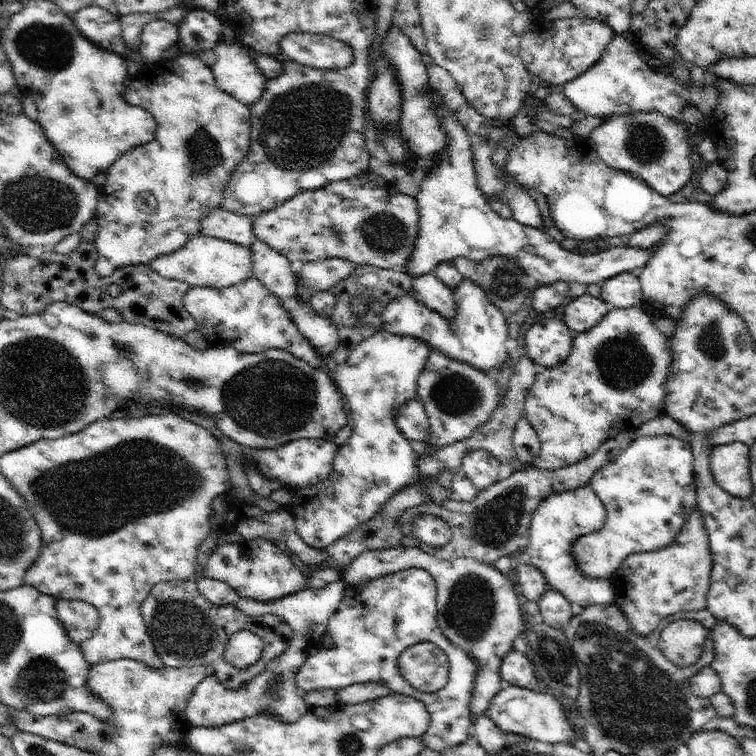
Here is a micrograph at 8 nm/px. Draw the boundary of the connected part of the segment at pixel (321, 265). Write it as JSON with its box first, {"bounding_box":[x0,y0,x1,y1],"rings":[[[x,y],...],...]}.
{"bounding_box":[297,258,358,292],"rings":[[[324,258],[324,260],[308,261],[297,274],[310,290],[320,292],[329,290],[338,282],[346,280],[358,265],[344,258]]]}

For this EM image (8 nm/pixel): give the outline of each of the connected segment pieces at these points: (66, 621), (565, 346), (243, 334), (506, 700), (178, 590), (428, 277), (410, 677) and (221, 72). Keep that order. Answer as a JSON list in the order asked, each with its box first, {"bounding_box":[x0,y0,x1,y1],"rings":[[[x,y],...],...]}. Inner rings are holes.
[{"bounding_box":[56,599,99,642],"rings":[[[56,599],[58,618],[74,642],[86,642],[98,630],[99,612],[87,602]]]},{"bounding_box":[523,318,575,368],"rings":[[[558,318],[532,323],[523,332],[523,352],[536,364],[554,368],[570,356],[575,335],[564,321]]]},{"bounding_box":[184,277,323,370],"rings":[[[250,277],[224,288],[192,287],[184,296],[184,308],[196,320],[197,330],[211,342],[234,347],[246,354],[287,350],[292,356],[320,370],[323,358],[290,320],[290,314],[282,308],[278,297],[257,278]]]},{"bounding_box":[484,686,581,745],"rings":[[[519,686],[501,688],[500,692],[490,701],[490,706],[484,712],[505,733],[522,734],[528,739],[538,739],[548,744],[569,742],[573,745],[581,737],[579,731],[570,726],[567,711],[550,693],[540,694],[538,691],[526,690]]]},{"bounding_box":[141,580,294,685],"rings":[[[173,580],[157,584],[142,603],[141,615],[154,648],[166,667],[212,666],[216,678],[220,682],[231,683],[231,685],[250,682],[252,678],[262,674],[268,662],[272,662],[290,646],[290,640],[294,636],[294,630],[281,616],[266,613],[252,617],[242,614],[234,604],[224,606],[212,604],[210,600],[202,596],[201,592],[198,592],[196,581],[176,582]],[[242,630],[252,631],[264,642],[264,652],[260,660],[246,670],[240,670],[239,666],[233,663],[232,657],[225,652],[231,637]]]},{"bounding_box":[409,273,458,322],"rings":[[[432,273],[415,277],[409,294],[448,322],[458,314],[454,292]]]},{"bounding_box":[401,642,449,692],"rings":[[[423,642],[402,652],[401,676],[417,691],[438,692],[446,686],[449,675],[449,658],[435,644]]]},{"bounding_box":[211,38,267,106],"rings":[[[238,38],[234,42],[220,40],[213,51],[216,62],[211,69],[218,88],[244,106],[256,104],[262,98],[267,78],[252,60],[245,44]]]}]

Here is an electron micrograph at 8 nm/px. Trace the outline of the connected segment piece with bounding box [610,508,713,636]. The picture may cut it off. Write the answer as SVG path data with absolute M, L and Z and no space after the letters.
M696 508L670 546L658 552L634 553L622 561L610 580L615 602L622 608L632 630L638 636L648 636L666 616L682 610L707 609L712 563L706 525Z

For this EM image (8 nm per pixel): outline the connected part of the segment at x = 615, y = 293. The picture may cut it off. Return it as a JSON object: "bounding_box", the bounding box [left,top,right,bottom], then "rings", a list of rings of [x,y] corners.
{"bounding_box":[600,272,643,309],"rings":[[[623,272],[602,282],[600,300],[613,304],[616,309],[640,307],[643,290],[637,272]]]}

